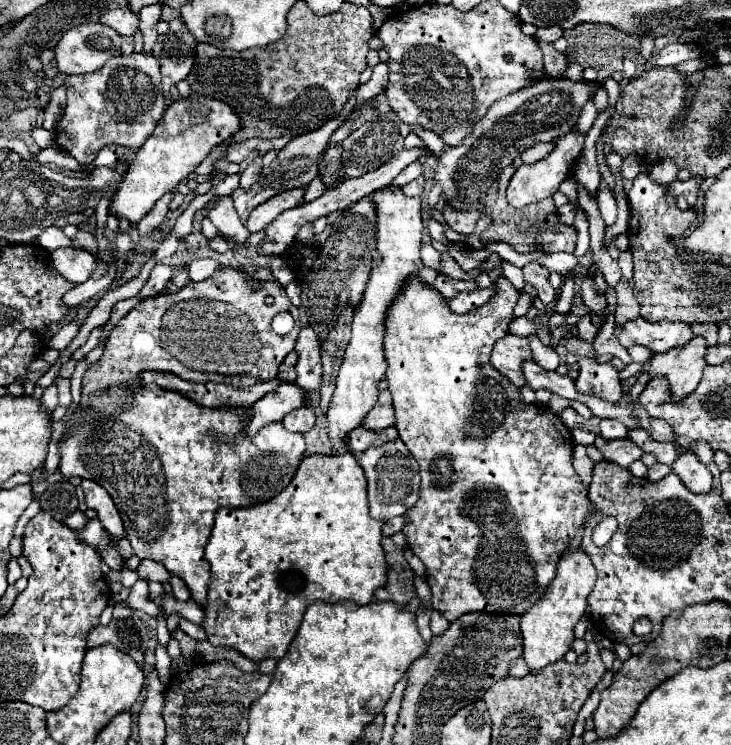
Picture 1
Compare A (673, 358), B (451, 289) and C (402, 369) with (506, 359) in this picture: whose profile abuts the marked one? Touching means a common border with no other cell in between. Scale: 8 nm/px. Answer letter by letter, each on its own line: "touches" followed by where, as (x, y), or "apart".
A: apart
B: apart
C: touches (497, 369)

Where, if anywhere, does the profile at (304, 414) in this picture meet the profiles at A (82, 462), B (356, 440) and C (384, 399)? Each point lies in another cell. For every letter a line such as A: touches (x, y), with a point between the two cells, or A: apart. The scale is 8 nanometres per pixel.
A: touches (290, 431)
B: apart
C: apart

